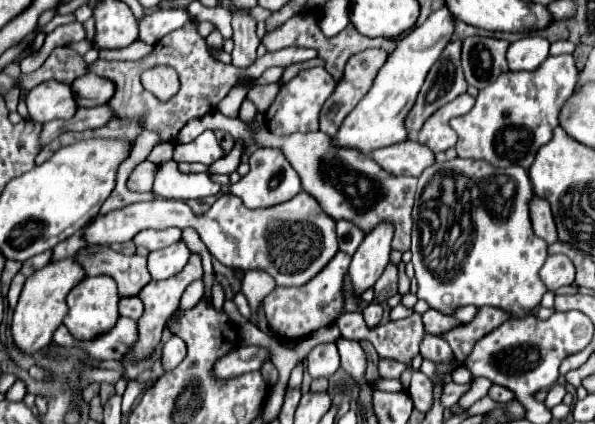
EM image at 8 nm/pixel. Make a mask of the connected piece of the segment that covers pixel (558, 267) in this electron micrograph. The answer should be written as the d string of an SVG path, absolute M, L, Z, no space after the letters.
M554 254L554 256L548 256L548 260L544 262L540 270L540 278L552 292L556 292L562 286L574 284L576 268L568 256Z

